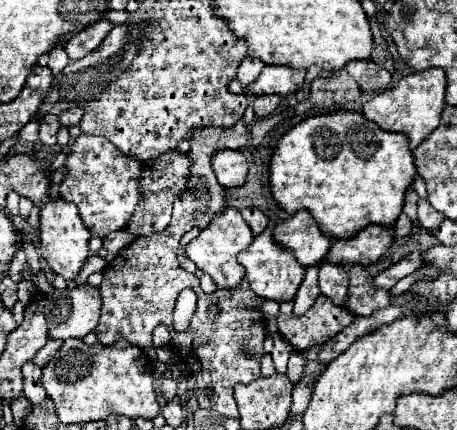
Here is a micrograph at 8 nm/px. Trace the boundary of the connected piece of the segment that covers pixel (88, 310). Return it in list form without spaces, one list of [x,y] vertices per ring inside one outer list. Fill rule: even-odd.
[[[85,283],[85,287],[61,289],[55,299],[45,305],[45,317],[51,339],[81,339],[93,331],[101,315],[101,295],[99,289]]]

